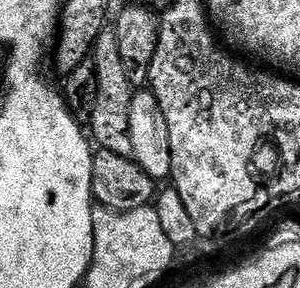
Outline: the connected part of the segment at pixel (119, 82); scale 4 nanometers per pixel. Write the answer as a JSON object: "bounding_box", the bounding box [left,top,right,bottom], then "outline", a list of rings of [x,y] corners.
{"bounding_box":[87,30,135,156],"outline":[[[116,30],[102,31],[100,37],[97,38],[97,43],[93,46],[91,55],[91,61],[95,65],[99,77],[99,97],[95,97],[95,109],[87,120],[92,142],[102,151],[132,156],[131,101],[135,94],[135,84],[131,81],[131,77],[123,65],[123,57],[119,55]]]}

